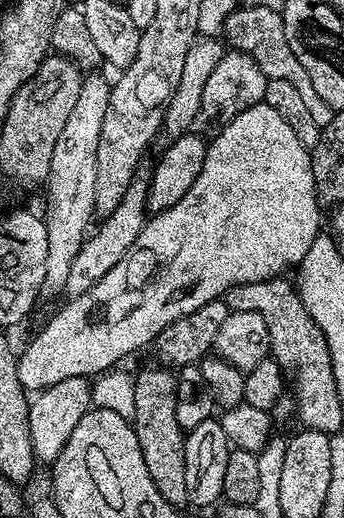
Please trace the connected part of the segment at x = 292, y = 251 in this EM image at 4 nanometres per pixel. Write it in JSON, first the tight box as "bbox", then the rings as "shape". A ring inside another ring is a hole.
{"bbox":[16,103,322,391],"shape":[[[263,103],[246,107],[246,111],[234,115],[234,119],[227,122],[221,129],[224,130],[216,138],[208,141],[206,163],[202,163],[202,175],[198,175],[198,179],[194,179],[194,187],[190,187],[190,191],[186,191],[186,195],[182,195],[182,199],[178,199],[178,203],[174,203],[174,207],[149,216],[144,222],[134,247],[130,247],[130,251],[126,251],[126,255],[122,259],[118,259],[118,263],[114,263],[114,267],[110,267],[110,271],[106,271],[106,275],[102,279],[98,279],[98,283],[94,283],[94,287],[90,287],[90,291],[79,293],[77,297],[67,300],[67,304],[49,319],[48,326],[25,347],[24,354],[22,352],[19,354],[16,363],[18,379],[25,391],[41,391],[53,387],[62,379],[74,376],[92,379],[99,374],[106,373],[109,369],[119,366],[123,362],[120,361],[123,357],[138,352],[143,345],[151,346],[159,333],[175,320],[198,311],[203,304],[223,298],[224,292],[230,287],[279,277],[287,274],[287,269],[295,270],[302,263],[302,259],[306,259],[306,251],[310,251],[310,243],[314,243],[314,239],[321,236],[322,233],[322,229],[320,229],[322,206],[320,200],[316,198],[310,150],[304,146],[302,139],[298,139],[298,135],[294,135],[290,123],[286,123],[286,119],[282,119],[282,115],[278,115],[278,111],[274,111],[274,107]]]}

